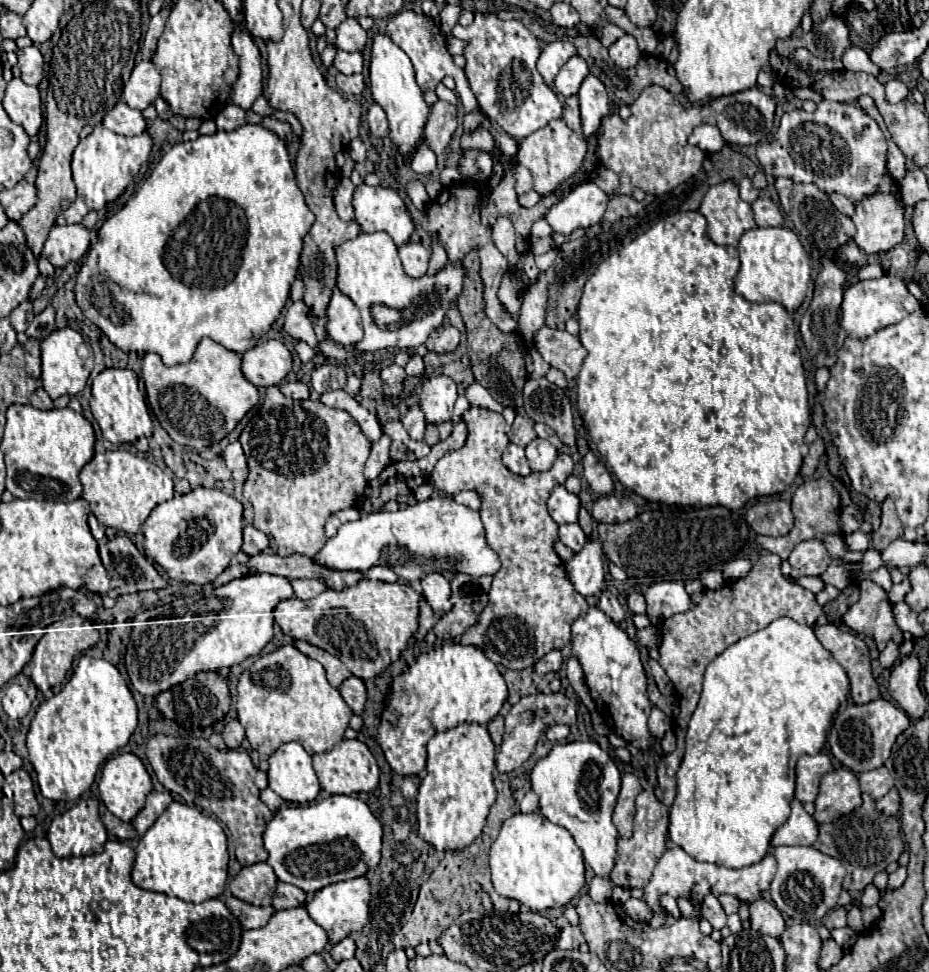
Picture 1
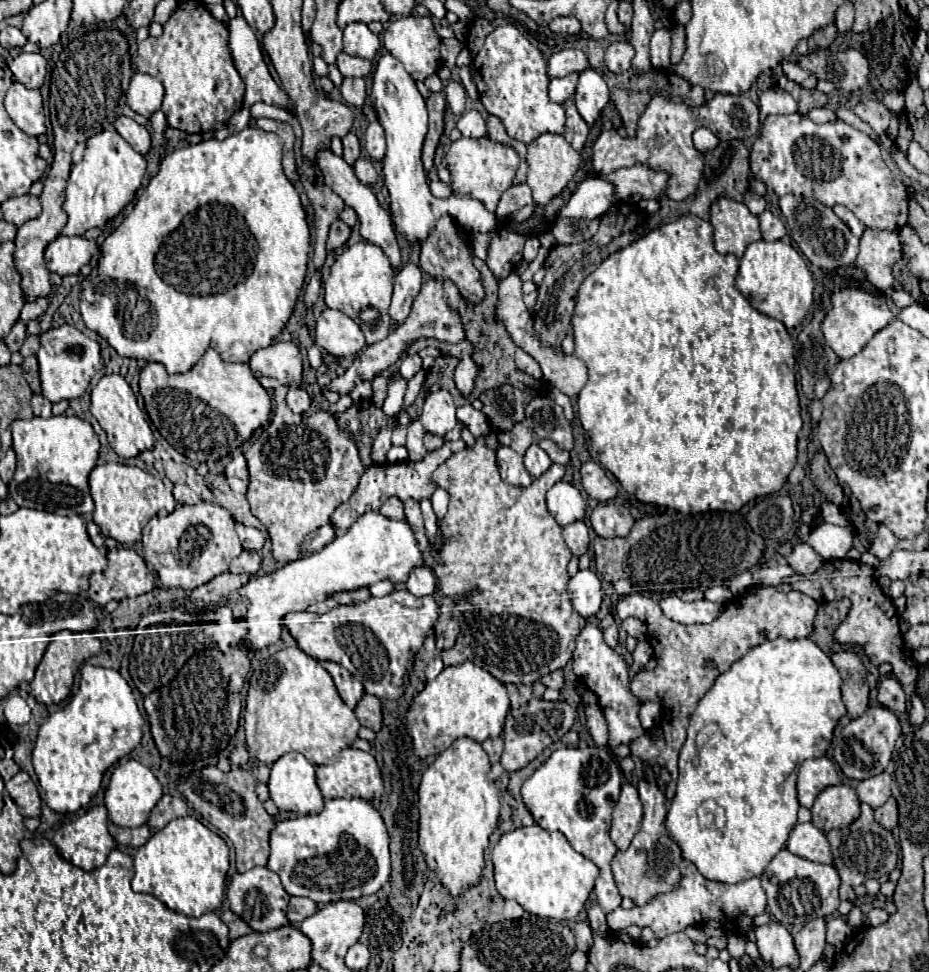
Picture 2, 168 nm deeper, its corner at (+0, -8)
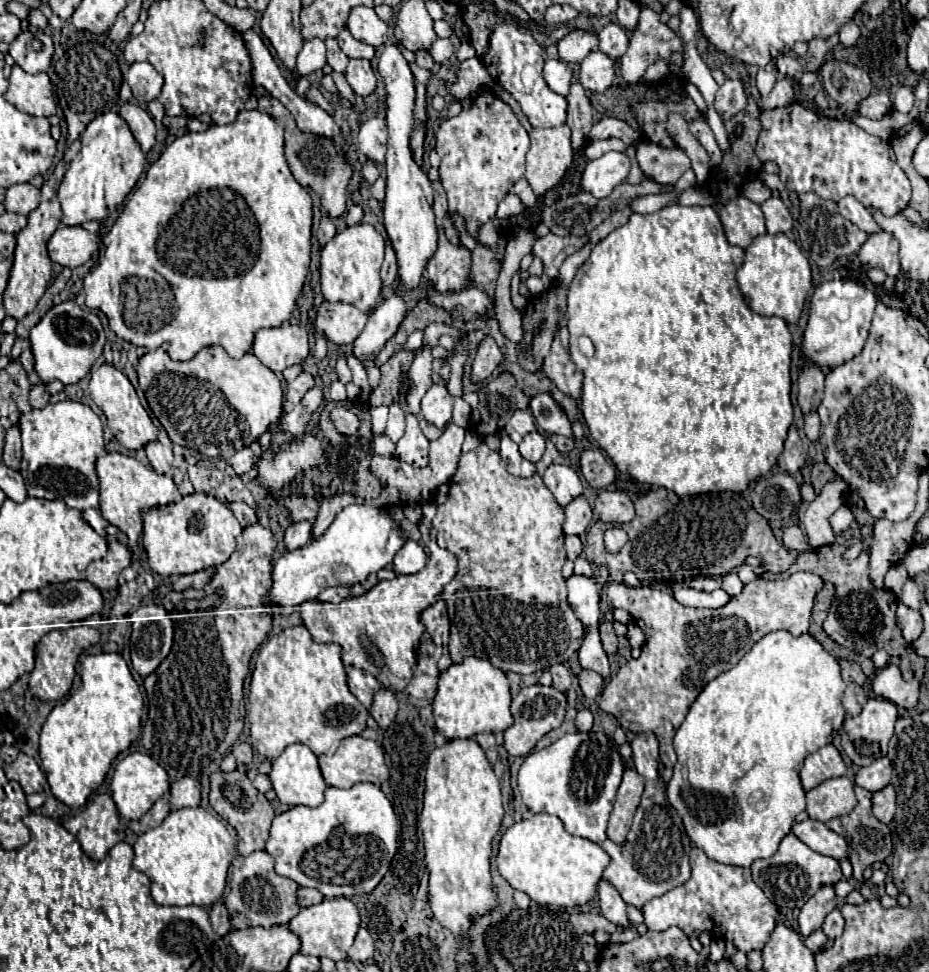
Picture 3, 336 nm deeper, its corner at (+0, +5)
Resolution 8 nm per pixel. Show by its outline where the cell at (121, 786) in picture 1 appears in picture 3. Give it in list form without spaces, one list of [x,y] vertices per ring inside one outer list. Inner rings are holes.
[[[128,753],[126,757],[118,759],[116,767],[114,767],[114,775],[112,775],[112,799],[118,807],[118,813],[122,819],[140,819],[154,803],[158,797],[162,797],[164,793],[168,793],[170,785],[168,785],[168,773],[146,753]]]

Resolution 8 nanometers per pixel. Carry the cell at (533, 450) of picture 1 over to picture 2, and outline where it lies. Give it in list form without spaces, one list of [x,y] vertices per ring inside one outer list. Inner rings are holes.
[[[532,444],[524,454],[524,466],[532,478],[540,478],[550,468],[550,464],[552,464],[552,460],[538,444]]]

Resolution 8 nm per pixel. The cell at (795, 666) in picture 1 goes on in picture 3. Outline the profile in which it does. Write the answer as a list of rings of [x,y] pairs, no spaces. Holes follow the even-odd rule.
[[[788,631],[764,635],[730,671],[712,679],[692,703],[684,723],[676,731],[674,749],[678,763],[666,787],[668,803],[682,817],[686,835],[710,859],[750,867],[756,859],[772,857],[794,817],[804,811],[804,789],[798,771],[802,759],[826,743],[842,727],[844,681],[838,661],[810,635],[794,637]]]

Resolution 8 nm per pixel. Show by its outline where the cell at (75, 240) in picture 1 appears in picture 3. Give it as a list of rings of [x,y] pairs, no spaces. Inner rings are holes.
[[[60,225],[48,241],[50,259],[70,269],[84,265],[96,249],[98,243],[92,239],[92,233],[88,233],[80,225],[78,227]]]

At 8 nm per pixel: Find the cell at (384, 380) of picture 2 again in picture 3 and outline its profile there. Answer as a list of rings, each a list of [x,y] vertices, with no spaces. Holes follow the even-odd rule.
[[[398,351],[396,355],[392,355],[392,357],[380,367],[382,379],[380,379],[380,385],[378,385],[378,387],[372,391],[372,395],[370,395],[370,405],[372,405],[372,407],[390,405],[392,399],[398,395],[398,391],[404,391],[404,393],[408,391],[408,383],[406,383],[404,387],[400,385],[400,373],[410,367],[410,363],[412,363],[412,359],[414,359],[416,353],[418,353],[418,351],[414,351],[414,353]]]

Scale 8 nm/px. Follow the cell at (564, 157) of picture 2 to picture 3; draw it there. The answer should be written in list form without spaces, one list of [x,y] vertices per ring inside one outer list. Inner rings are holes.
[[[570,127],[534,129],[530,151],[526,155],[526,179],[536,195],[550,191],[572,167],[574,149],[570,145]]]

